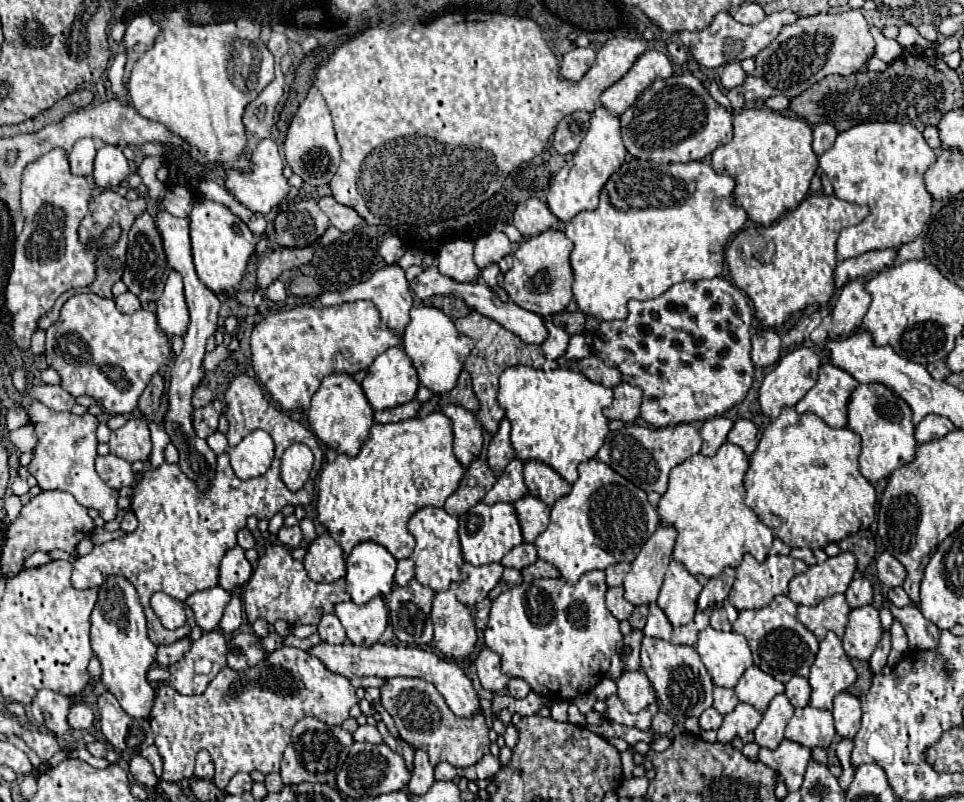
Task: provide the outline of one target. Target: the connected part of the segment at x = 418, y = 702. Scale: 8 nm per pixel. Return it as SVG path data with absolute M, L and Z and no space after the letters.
M390 677L380 687L380 701L382 707L392 715L400 737L414 749L426 749L434 767L442 761L448 761L456 767L472 767L490 749L486 719L482 715L474 715L470 719L456 717L448 709L438 689L428 681L418 677Z

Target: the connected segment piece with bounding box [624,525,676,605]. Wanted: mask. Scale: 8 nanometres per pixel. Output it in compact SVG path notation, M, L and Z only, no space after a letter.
M658 525L656 533L644 543L638 557L632 561L630 573L624 577L624 597L632 605L650 605L658 599L664 573L674 549L674 527Z

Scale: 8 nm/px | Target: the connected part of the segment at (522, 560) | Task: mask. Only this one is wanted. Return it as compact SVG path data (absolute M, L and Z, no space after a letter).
M522 543L514 549L510 549L504 557L502 557L502 565L504 567L514 567L514 569L524 569L528 565L532 565L536 561L536 547L532 543Z

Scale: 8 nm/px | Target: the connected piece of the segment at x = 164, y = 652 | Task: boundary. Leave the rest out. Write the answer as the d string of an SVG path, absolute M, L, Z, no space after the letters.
M184 637L182 641L174 641L174 645L160 645L158 653L156 653L156 663L160 667L170 667L172 663L176 663L176 661L180 661L184 657L190 643L192 643L192 639Z

